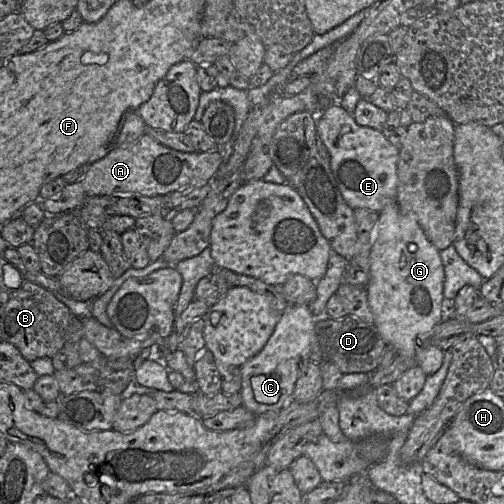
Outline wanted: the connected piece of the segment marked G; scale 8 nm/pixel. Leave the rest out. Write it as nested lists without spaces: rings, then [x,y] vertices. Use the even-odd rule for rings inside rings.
[[[397,200],[388,201],[378,217],[370,250],[367,283],[367,298],[374,316],[374,325],[383,341],[395,349],[396,355],[414,359],[426,375],[433,374],[441,367],[445,351],[433,345],[418,345],[416,341],[418,334],[428,333],[442,322],[445,275],[439,250],[428,240],[413,216],[400,212]]]

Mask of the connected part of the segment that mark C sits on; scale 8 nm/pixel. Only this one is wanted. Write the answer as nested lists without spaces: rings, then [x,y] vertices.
[[[289,304],[262,350],[241,366],[242,406],[255,415],[280,411],[292,399],[303,364],[310,360],[312,336],[316,323],[308,305]]]

